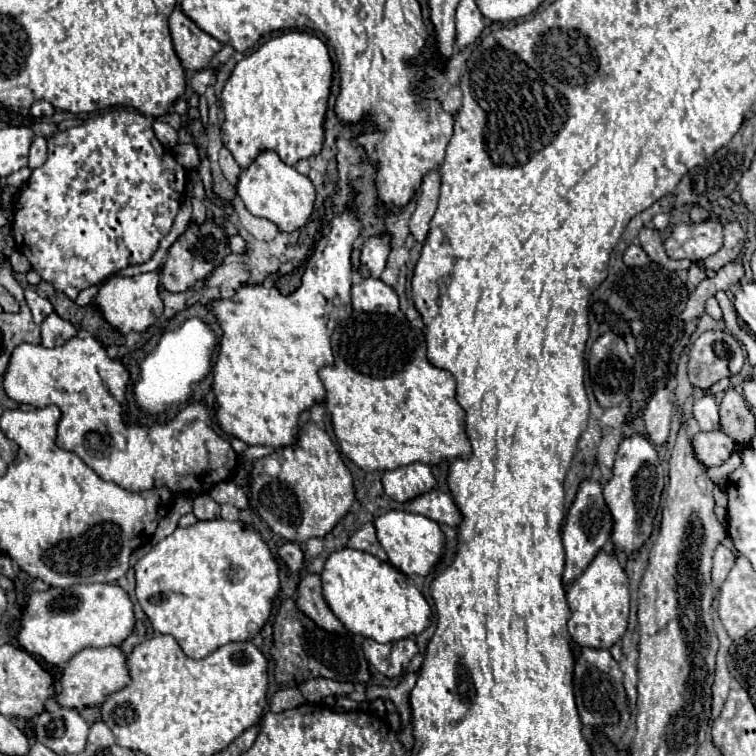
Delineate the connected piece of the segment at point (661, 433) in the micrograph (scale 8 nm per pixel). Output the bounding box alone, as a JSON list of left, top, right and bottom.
[643,388,675,444]

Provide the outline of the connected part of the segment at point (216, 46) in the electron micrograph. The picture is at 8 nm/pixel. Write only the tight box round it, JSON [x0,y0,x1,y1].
[169,8,221,70]

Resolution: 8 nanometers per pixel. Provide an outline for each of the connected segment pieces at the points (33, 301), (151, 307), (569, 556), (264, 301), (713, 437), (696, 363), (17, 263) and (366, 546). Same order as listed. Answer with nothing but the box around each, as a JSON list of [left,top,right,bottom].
[[25,288,53,324],[95,270,163,334],[563,480,611,584],[211,210,361,448],[693,430,737,468],[689,330,747,388],[9,252,31,274],[349,524,387,562]]

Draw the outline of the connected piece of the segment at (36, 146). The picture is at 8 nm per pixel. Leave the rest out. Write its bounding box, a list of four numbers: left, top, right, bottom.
[29,136,47,170]

